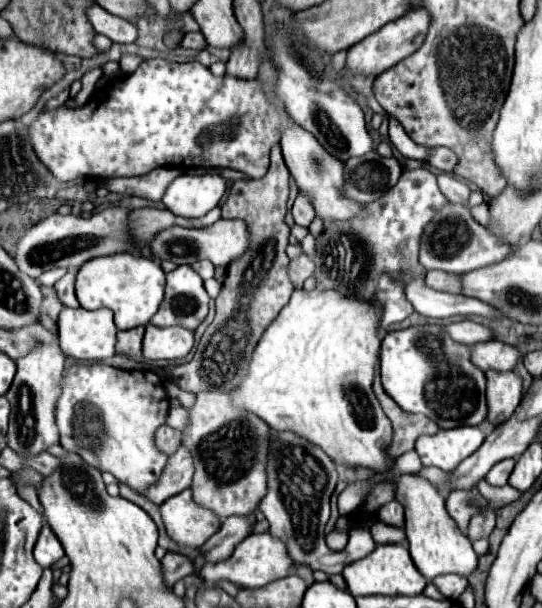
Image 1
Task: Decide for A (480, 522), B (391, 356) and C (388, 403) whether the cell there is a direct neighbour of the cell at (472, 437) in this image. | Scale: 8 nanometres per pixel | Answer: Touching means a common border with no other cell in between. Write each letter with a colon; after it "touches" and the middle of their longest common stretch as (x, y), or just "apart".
A: apart
B: touches (460, 425)
C: touches (424, 434)

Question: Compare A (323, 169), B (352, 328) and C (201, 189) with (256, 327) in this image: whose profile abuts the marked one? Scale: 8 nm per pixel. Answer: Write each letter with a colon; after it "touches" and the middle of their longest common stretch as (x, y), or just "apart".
A: touches (284, 161)
B: touches (260, 338)
C: touches (225, 195)

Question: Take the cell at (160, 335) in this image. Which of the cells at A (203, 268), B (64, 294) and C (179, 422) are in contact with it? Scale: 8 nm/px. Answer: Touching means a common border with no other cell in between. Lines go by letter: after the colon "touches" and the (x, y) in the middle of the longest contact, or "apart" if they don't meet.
A: apart
B: apart
C: apart

